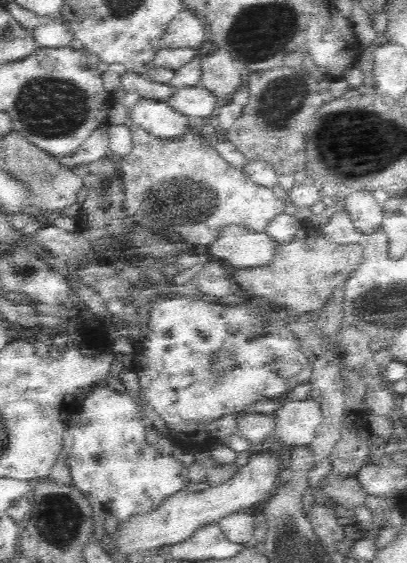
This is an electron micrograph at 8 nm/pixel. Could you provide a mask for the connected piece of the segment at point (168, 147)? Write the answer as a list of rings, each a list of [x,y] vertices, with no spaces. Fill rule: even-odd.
[[[128,124],[132,133],[132,150],[121,158],[124,186],[124,210],[133,222],[173,230],[189,244],[208,246],[219,232],[231,224],[264,232],[269,220],[285,213],[285,202],[277,200],[271,188],[253,183],[213,150],[197,132],[185,130],[179,138],[159,140],[139,125]]]

